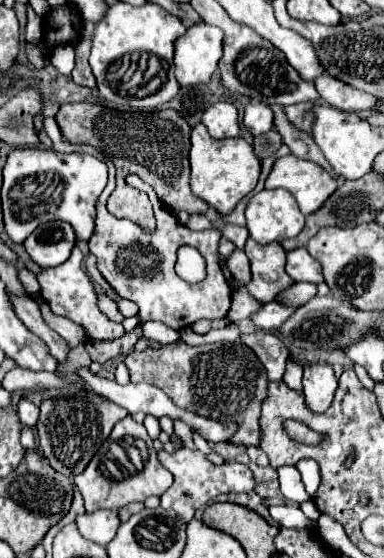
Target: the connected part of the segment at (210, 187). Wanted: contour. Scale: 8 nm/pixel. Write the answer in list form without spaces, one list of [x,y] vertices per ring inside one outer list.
[[[203,123],[195,125],[191,131],[189,163],[191,163],[191,191],[223,215],[231,213],[235,205],[255,189],[259,179],[259,159],[255,157],[253,147],[241,137],[217,141],[207,133]]]

